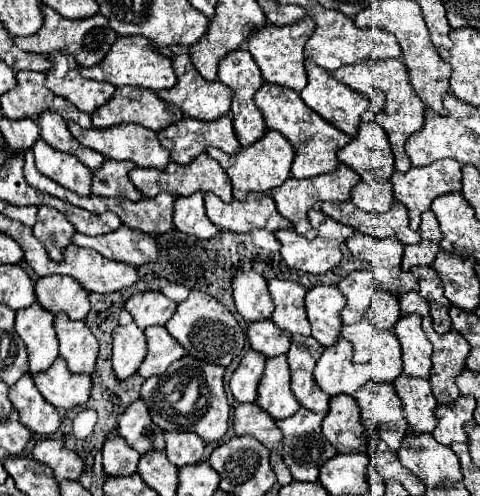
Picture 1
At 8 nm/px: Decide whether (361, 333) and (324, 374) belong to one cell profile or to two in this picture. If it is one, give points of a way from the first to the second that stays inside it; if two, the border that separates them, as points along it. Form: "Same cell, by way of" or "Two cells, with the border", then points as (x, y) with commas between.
Two cells, with the border (341, 336), (347, 338), (347, 341), (350, 341), (351, 345), (353, 345), (354, 353), (352, 360), (356, 364), (366, 364)

